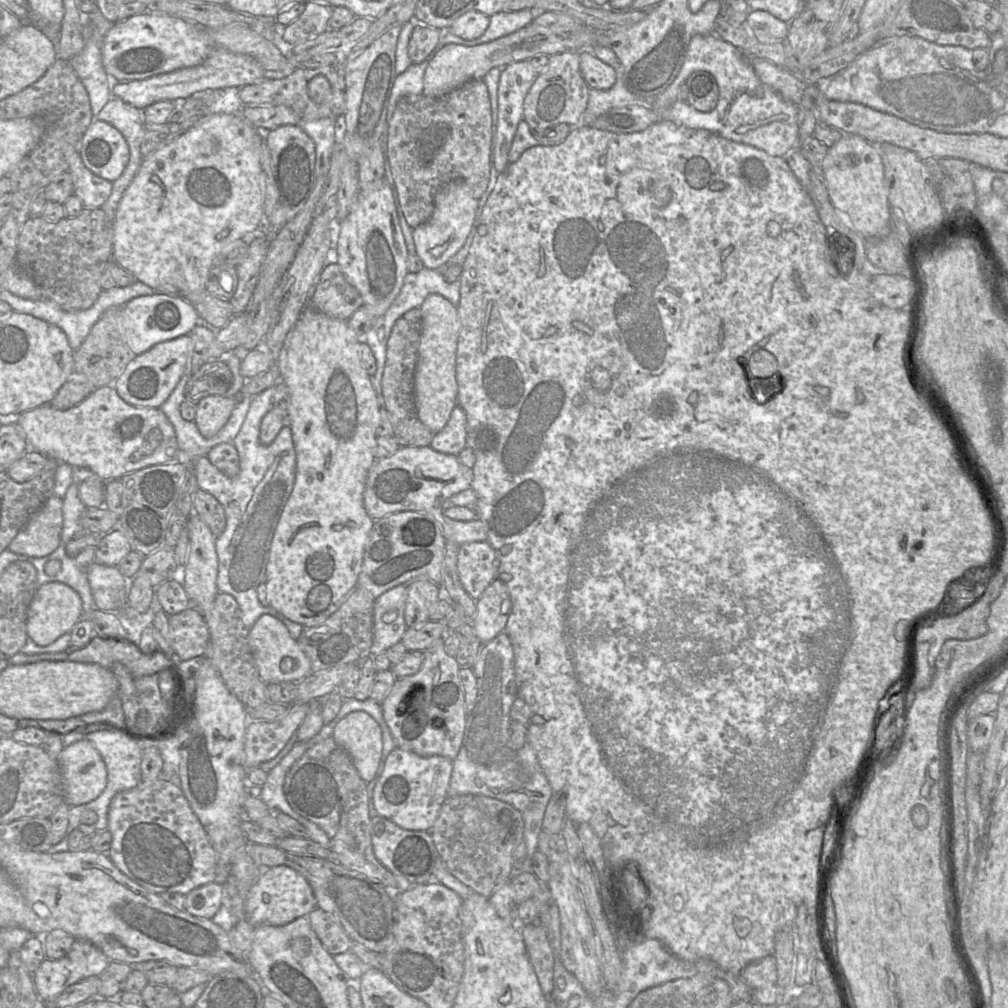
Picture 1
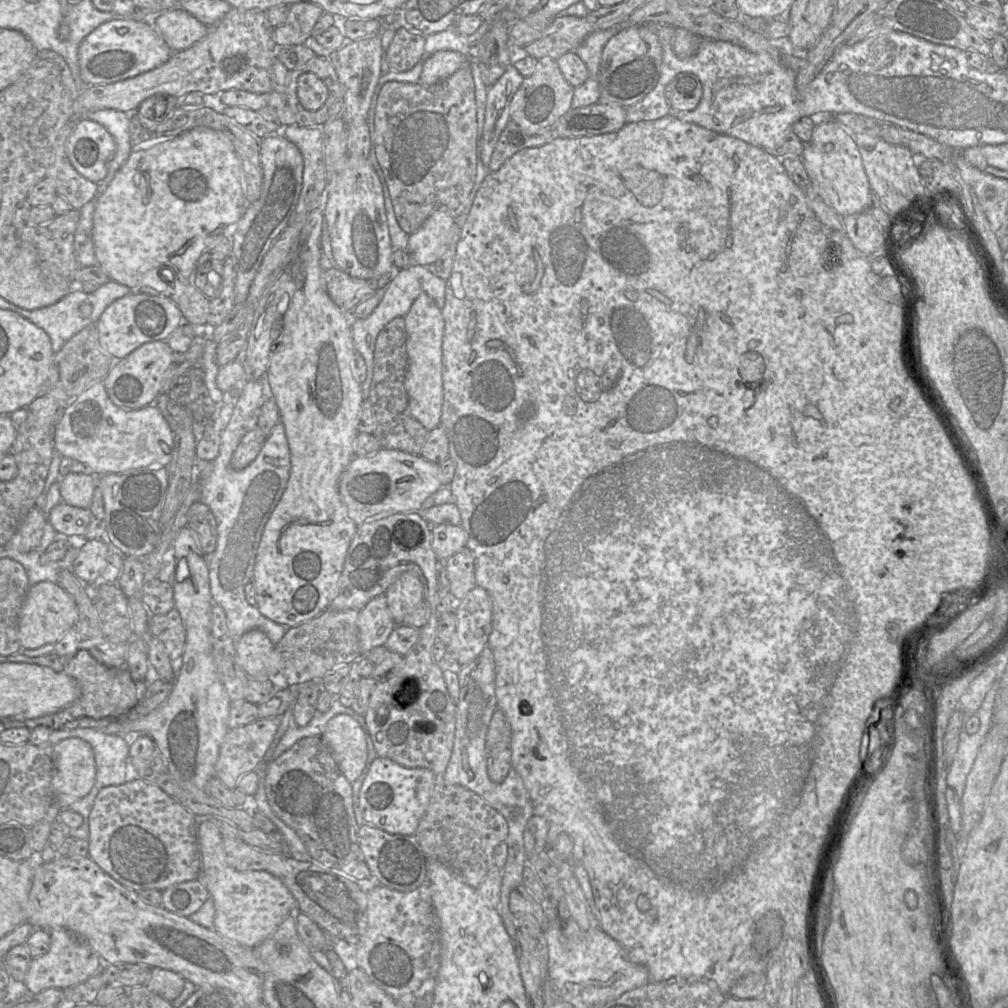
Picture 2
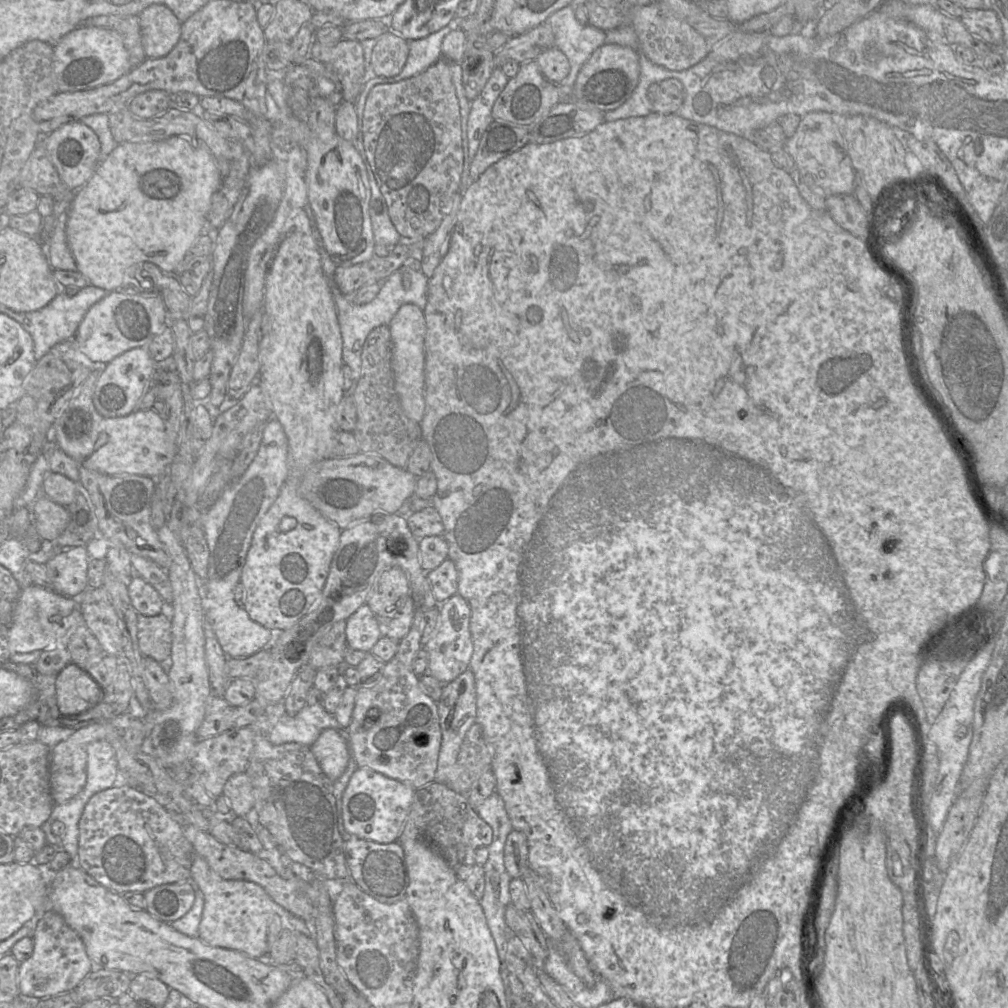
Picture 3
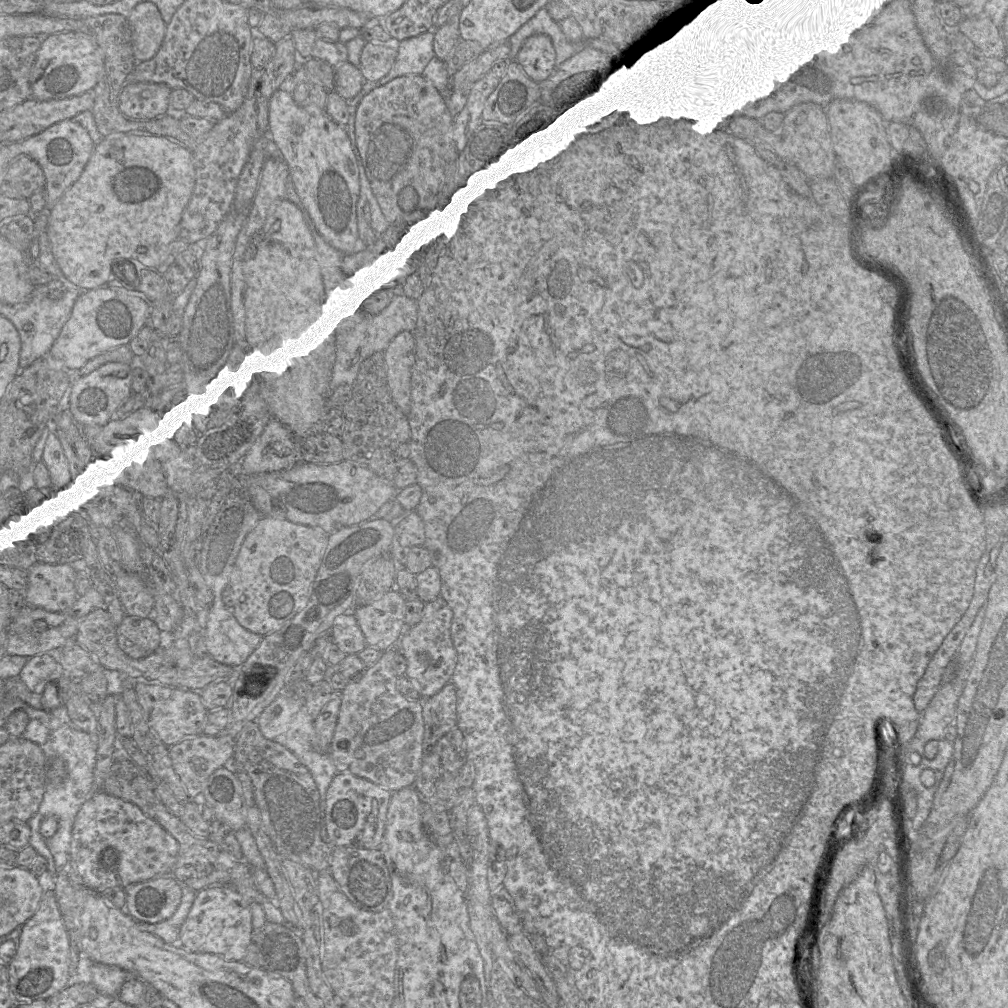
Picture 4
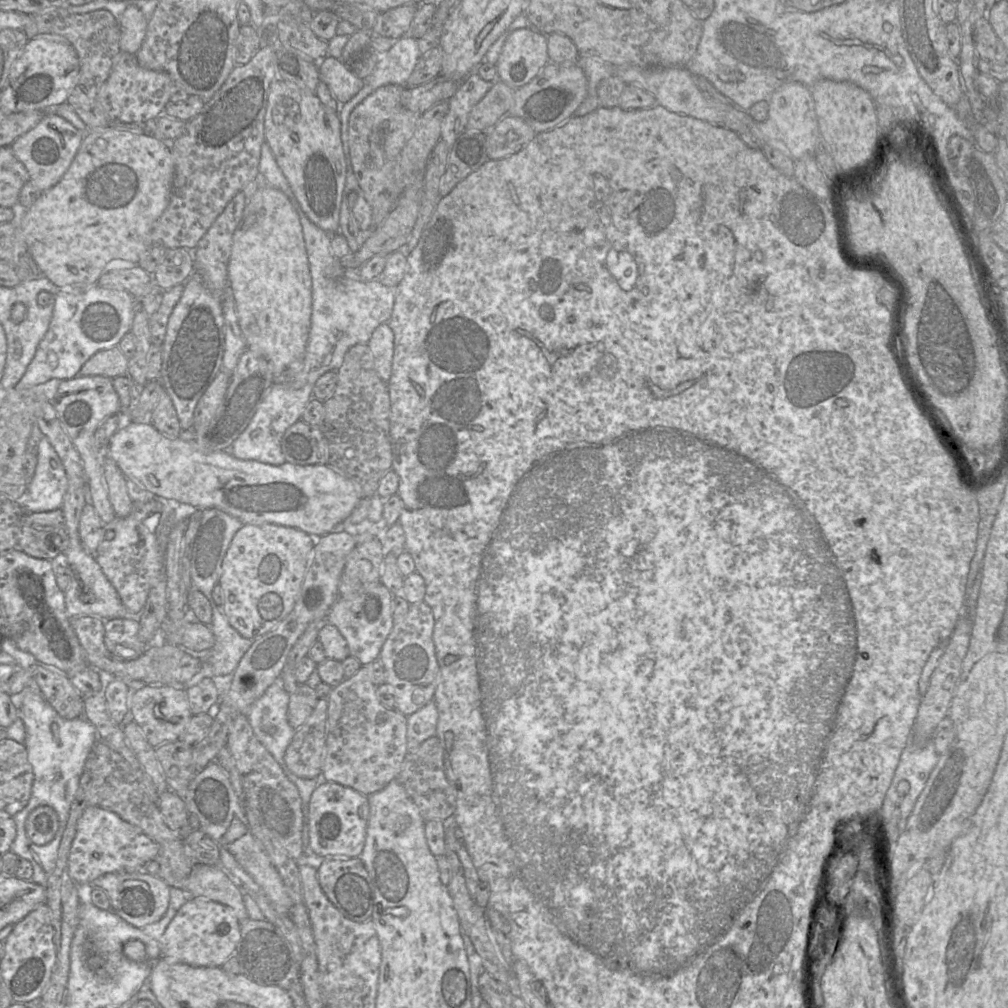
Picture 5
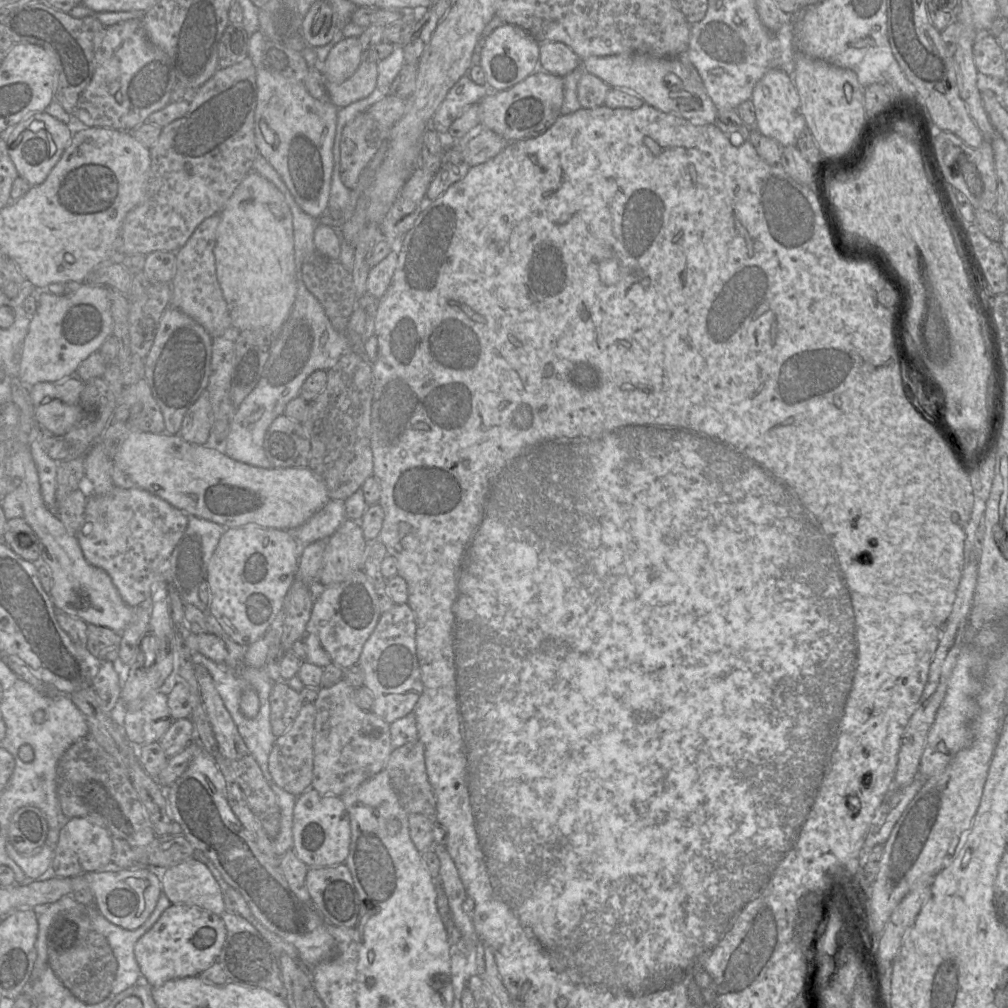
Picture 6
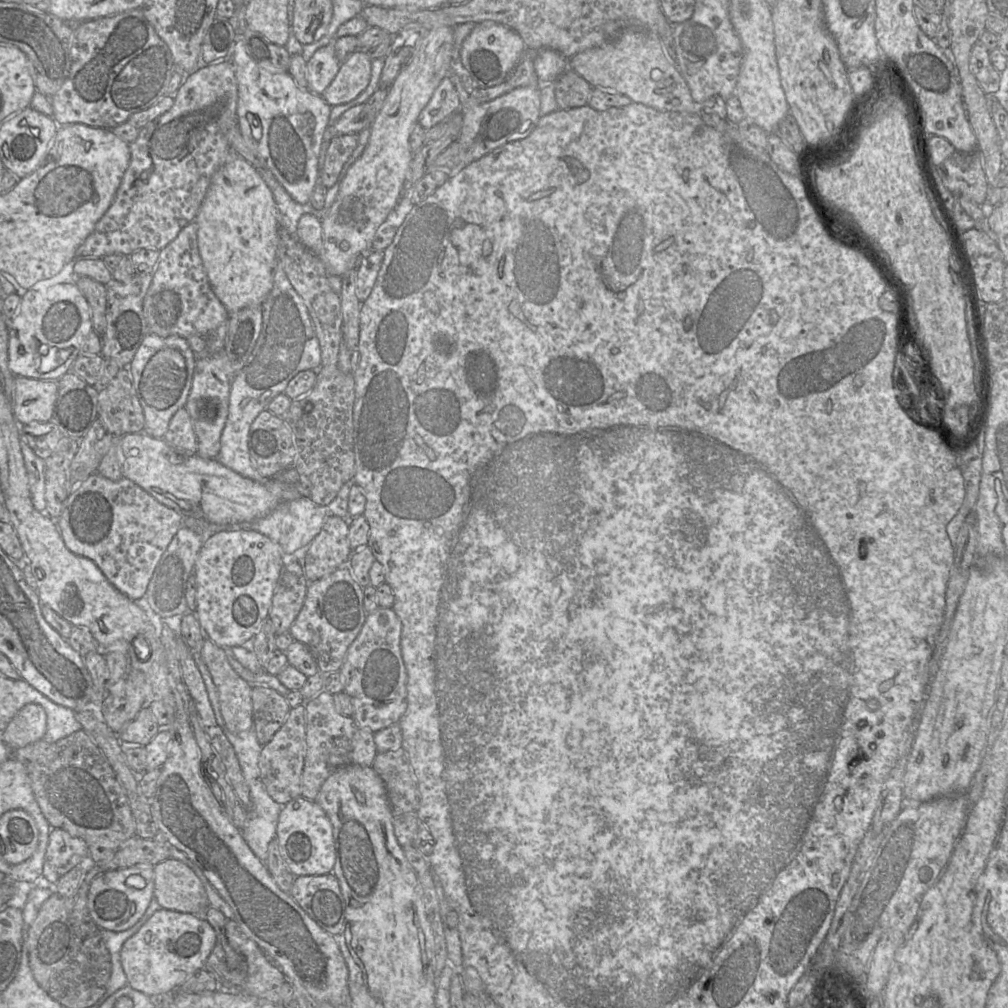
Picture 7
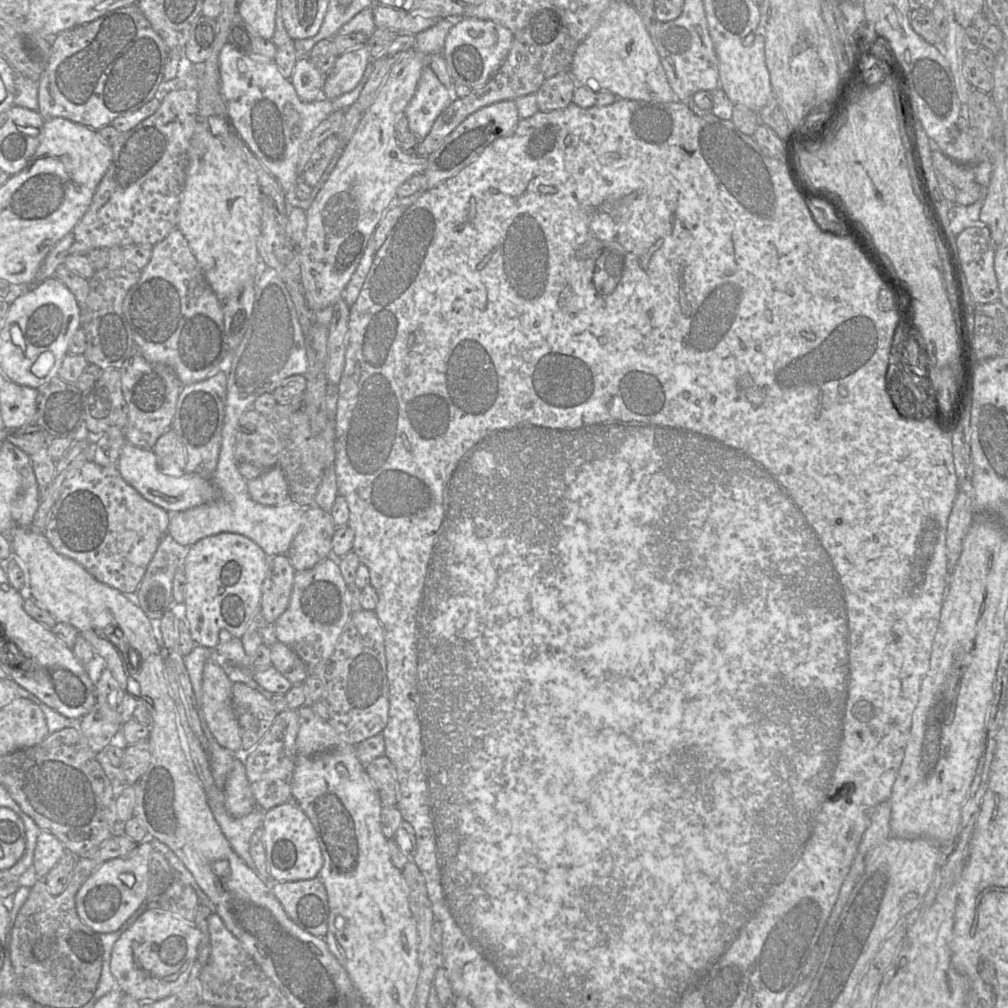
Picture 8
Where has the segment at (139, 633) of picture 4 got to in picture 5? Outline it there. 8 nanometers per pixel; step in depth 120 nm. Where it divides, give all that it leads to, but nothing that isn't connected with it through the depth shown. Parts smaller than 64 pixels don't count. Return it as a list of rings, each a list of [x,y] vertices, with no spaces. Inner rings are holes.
[[[115,618],[105,621],[104,643],[114,656],[132,660],[139,657],[149,646],[139,637],[139,622],[135,618]]]

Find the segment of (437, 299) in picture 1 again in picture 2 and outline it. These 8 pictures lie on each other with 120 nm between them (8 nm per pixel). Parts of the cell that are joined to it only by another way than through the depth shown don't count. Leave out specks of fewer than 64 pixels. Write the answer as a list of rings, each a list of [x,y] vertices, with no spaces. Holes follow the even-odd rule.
[[[421,293],[403,317],[407,334],[408,368],[405,386],[410,412],[428,431],[441,422],[443,406],[442,345],[445,321],[441,308],[426,293]]]

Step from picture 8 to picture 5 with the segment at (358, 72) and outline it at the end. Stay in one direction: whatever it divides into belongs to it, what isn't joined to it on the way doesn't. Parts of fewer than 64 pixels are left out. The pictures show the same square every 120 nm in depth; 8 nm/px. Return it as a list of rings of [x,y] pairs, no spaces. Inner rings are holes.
[[[325,57],[319,65],[320,80],[325,82],[342,103],[346,103],[363,87],[361,79],[343,60]]]

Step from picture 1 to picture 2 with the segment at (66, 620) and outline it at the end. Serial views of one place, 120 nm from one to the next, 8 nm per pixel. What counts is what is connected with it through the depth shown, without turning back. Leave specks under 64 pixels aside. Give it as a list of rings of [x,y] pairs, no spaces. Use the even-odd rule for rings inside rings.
[[[43,581],[30,586],[19,614],[18,637],[21,647],[35,649],[55,644],[67,631],[74,628],[77,617],[74,600],[57,583]]]

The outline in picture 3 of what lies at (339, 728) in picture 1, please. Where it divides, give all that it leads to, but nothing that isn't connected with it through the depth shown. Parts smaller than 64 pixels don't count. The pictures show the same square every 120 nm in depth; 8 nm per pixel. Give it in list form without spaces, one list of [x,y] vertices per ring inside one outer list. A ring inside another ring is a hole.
[[[327,728],[311,746],[322,771],[332,780],[345,772],[352,755],[346,736],[340,729]]]

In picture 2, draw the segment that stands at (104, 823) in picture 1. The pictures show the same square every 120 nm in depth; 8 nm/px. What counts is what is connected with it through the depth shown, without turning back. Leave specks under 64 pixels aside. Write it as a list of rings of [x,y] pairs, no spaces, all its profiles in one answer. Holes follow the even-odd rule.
[[[78,728],[78,732],[75,732],[75,738],[83,739],[89,743],[93,749],[96,762],[96,781],[90,792],[85,797],[78,799],[66,808],[82,815],[82,825],[78,828],[71,828],[57,818],[53,822],[51,829],[60,829],[67,838],[70,837],[85,840],[89,837],[89,815],[99,791],[108,786],[117,786],[127,783],[127,770],[128,763],[130,762],[130,753],[129,743],[124,737],[106,734],[96,728]]]

